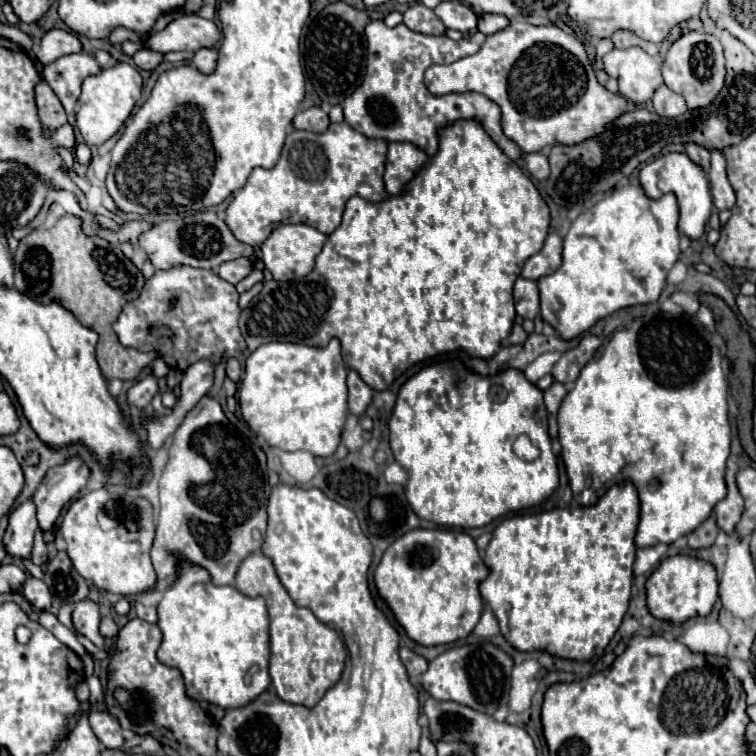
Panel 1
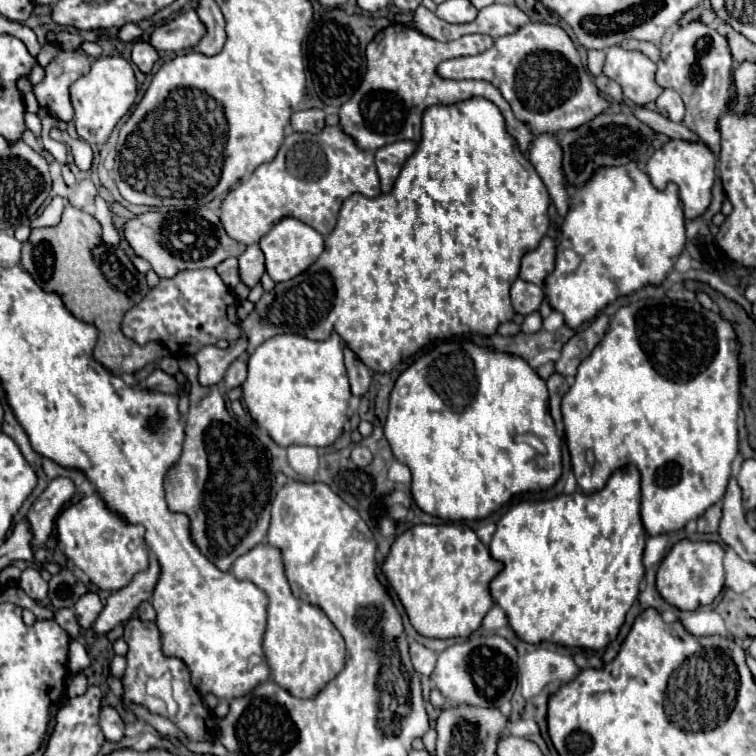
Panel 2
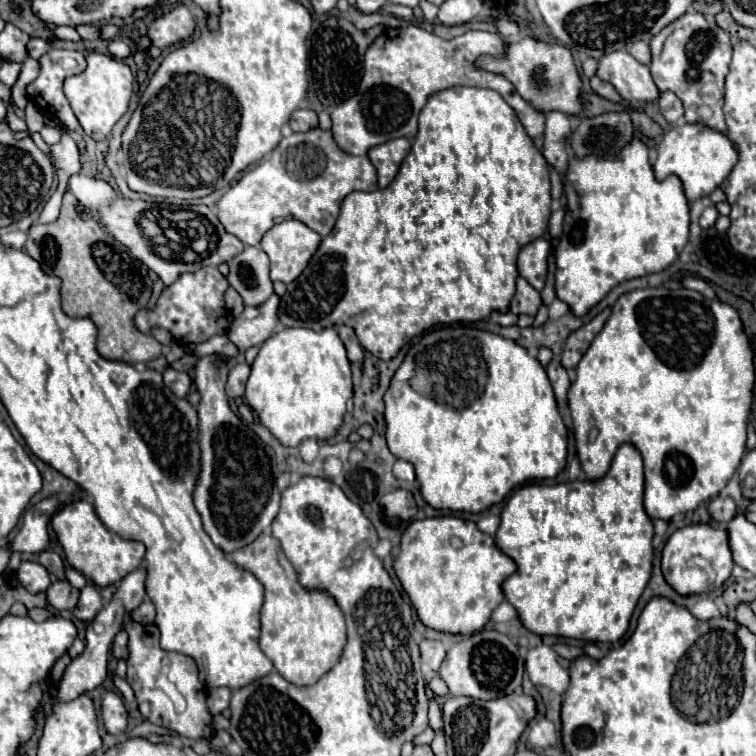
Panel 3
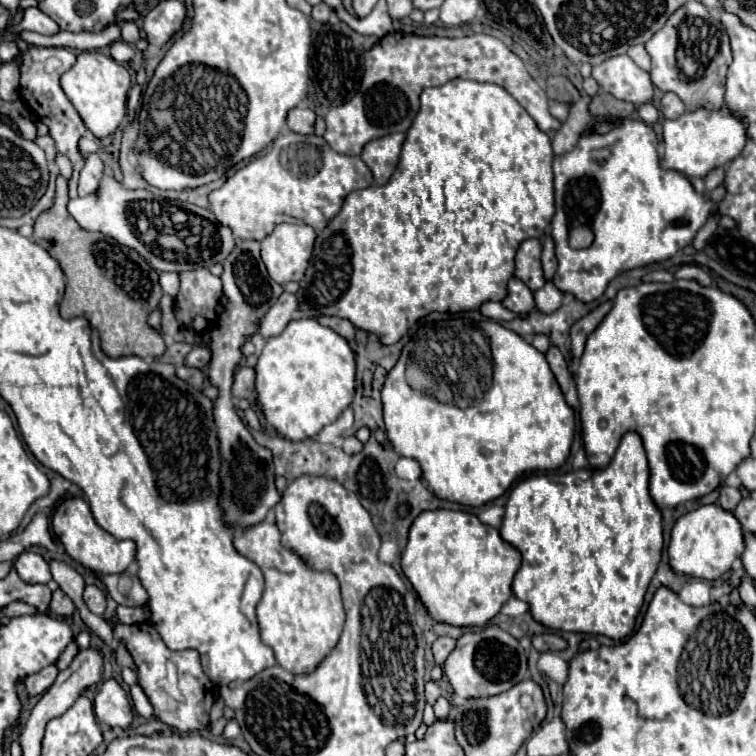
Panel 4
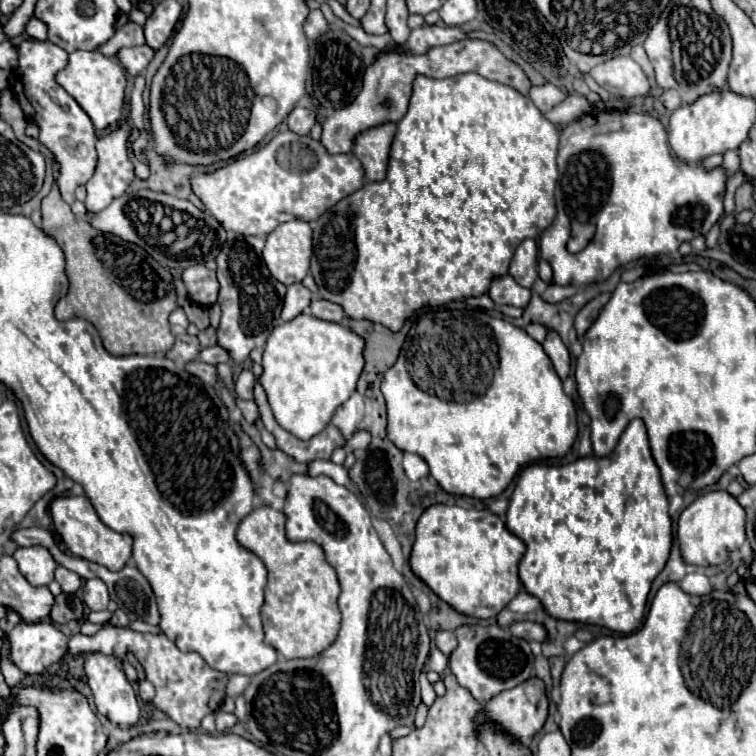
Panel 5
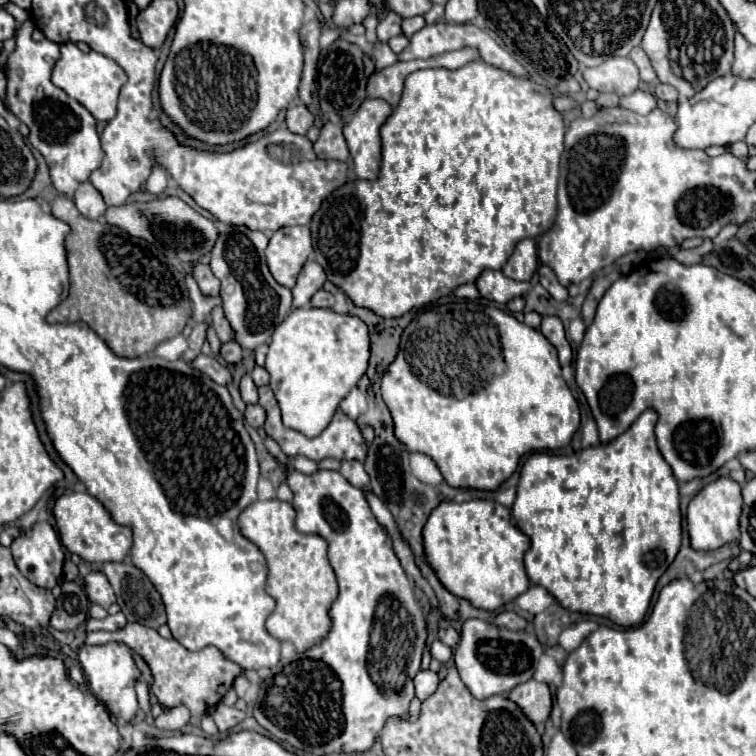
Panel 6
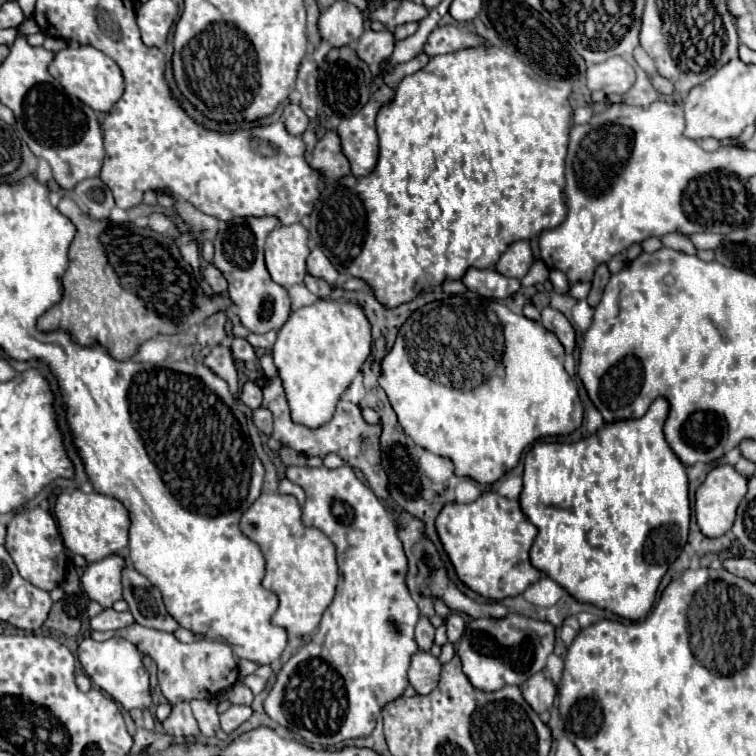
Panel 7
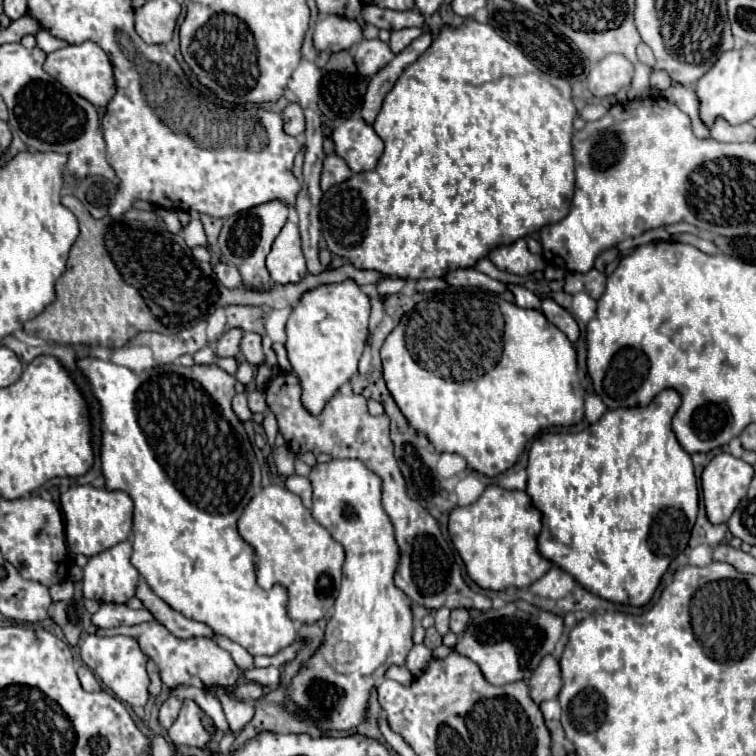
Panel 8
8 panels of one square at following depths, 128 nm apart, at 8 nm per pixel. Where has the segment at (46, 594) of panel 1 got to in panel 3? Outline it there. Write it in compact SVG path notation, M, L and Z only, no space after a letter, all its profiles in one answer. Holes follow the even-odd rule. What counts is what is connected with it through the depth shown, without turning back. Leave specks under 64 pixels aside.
M22 562L18 572L16 572L20 584L30 592L30 594L38 594L44 592L50 586L50 576L46 572L44 566L40 566L38 562Z

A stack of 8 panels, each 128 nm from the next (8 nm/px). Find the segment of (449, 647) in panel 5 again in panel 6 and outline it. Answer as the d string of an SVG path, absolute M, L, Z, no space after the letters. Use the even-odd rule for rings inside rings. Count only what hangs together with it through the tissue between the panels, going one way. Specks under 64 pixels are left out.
M448 626L448 628L444 628L444 630L438 632L438 638L440 638L440 642L444 642L446 646L454 648L454 646L458 644L458 640L460 640L460 634L458 634L456 626Z

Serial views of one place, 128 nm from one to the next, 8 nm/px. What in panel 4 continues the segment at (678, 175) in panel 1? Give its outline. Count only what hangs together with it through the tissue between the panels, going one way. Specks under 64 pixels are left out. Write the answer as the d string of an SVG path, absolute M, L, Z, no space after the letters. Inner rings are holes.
M726 108L722 110L696 110L686 112L676 120L664 120L664 156L660 160L662 168L676 170L688 178L706 178L714 168L726 166L740 154L746 142L746 124L732 116Z

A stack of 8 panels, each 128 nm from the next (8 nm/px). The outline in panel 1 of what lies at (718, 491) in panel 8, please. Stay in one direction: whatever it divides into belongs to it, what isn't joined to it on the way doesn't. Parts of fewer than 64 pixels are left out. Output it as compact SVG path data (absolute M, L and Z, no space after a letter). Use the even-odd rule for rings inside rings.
M670 556L662 560L660 566L646 580L646 606L650 614L658 620L670 624L684 624L694 616L708 616L718 598L718 580L712 564L690 558L690 556Z

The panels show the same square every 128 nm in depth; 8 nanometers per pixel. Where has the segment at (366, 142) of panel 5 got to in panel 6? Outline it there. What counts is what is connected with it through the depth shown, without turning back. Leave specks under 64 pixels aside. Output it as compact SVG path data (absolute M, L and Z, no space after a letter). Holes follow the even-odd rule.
M364 100L356 116L346 122L344 138L350 148L354 174L362 180L376 180L382 160L380 128L390 118L392 108L384 100Z

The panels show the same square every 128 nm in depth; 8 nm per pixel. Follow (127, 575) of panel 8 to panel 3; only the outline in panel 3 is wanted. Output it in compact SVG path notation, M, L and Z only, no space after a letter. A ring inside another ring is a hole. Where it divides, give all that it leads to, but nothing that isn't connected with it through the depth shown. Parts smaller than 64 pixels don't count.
M84 586L80 592L80 600L76 610L72 610L72 616L82 620L82 622L90 622L94 620L94 616L102 610L102 596L98 592L96 586Z

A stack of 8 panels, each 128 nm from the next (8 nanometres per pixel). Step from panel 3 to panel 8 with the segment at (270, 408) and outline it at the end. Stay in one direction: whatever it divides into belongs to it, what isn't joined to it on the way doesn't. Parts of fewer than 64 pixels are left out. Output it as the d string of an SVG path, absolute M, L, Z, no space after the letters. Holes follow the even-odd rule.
M354 280L326 284L306 292L294 306L286 322L286 352L296 378L300 378L302 402L310 414L320 414L328 398L348 382L358 368L358 360L368 340L370 298Z

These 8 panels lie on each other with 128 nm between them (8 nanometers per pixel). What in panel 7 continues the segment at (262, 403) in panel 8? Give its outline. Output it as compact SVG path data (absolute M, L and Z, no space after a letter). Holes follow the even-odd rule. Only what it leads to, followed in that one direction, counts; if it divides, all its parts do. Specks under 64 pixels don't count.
M246 382L246 384L244 384L244 388L242 388L240 398L242 398L242 402L244 402L248 408L256 410L256 408L260 408L260 404L262 404L260 394L262 394L262 390L260 390L254 382Z

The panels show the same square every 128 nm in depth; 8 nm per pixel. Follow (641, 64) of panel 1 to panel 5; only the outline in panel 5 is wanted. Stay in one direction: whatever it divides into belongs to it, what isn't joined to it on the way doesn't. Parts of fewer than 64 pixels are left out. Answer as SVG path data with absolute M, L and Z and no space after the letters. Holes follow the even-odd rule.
M630 56L610 58L590 70L590 76L614 96L624 100L634 100L648 96L650 84L642 68Z

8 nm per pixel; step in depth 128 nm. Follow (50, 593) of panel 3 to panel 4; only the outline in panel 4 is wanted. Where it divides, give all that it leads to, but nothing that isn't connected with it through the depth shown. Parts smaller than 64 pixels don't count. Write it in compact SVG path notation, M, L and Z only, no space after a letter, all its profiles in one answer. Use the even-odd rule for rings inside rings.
M58 588L56 592L52 592L52 602L50 602L50 610L52 612L56 612L58 616L72 616L72 612L74 612L74 604L72 604L72 600Z

